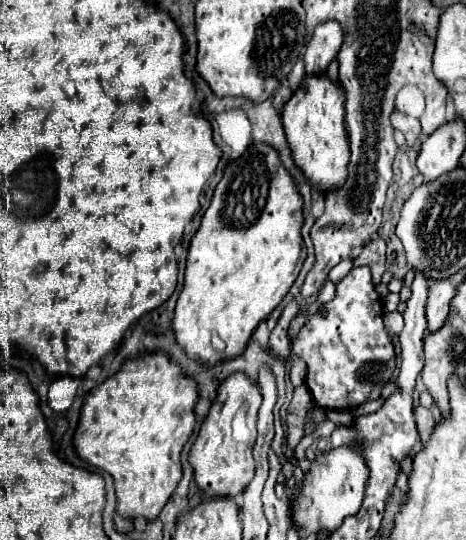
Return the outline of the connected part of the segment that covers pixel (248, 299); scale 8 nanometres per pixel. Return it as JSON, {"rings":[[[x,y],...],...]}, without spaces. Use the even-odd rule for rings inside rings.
{"rings":[[[252,142],[240,158],[226,166],[224,176],[214,190],[212,202],[202,216],[202,224],[190,240],[184,288],[174,312],[172,328],[176,332],[176,340],[190,358],[212,366],[216,362],[240,356],[256,326],[282,302],[306,260],[306,246],[300,236],[304,224],[302,206],[304,202],[296,180],[292,174],[288,174],[280,154],[270,144]],[[210,330],[216,330],[226,342],[224,352],[216,352],[212,348]]]}

